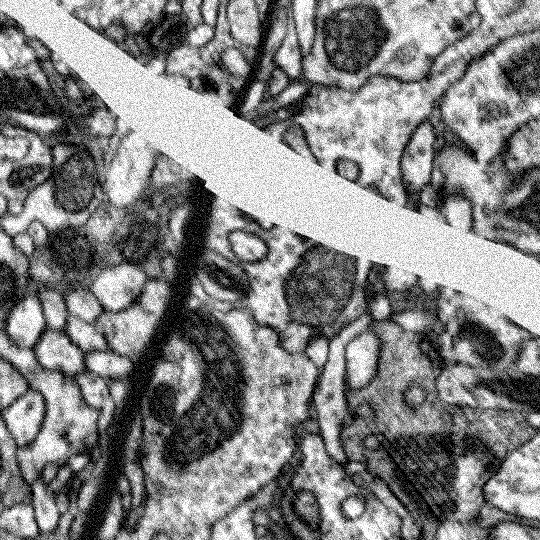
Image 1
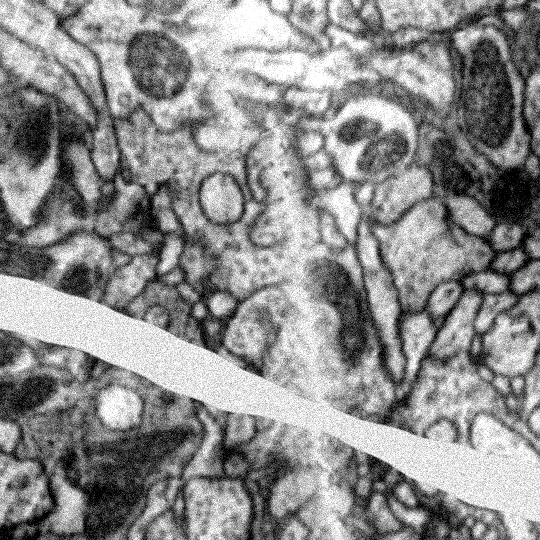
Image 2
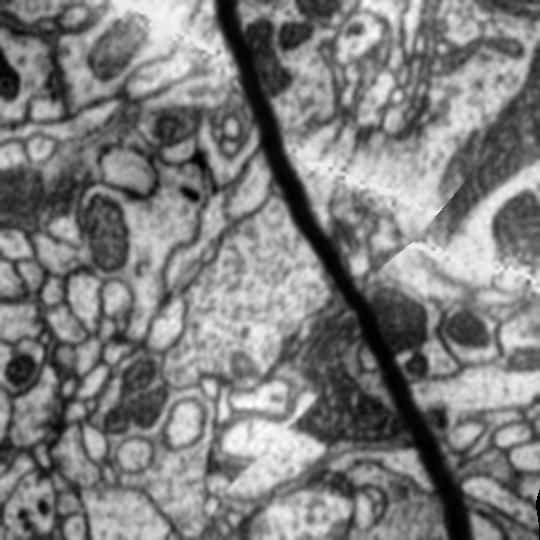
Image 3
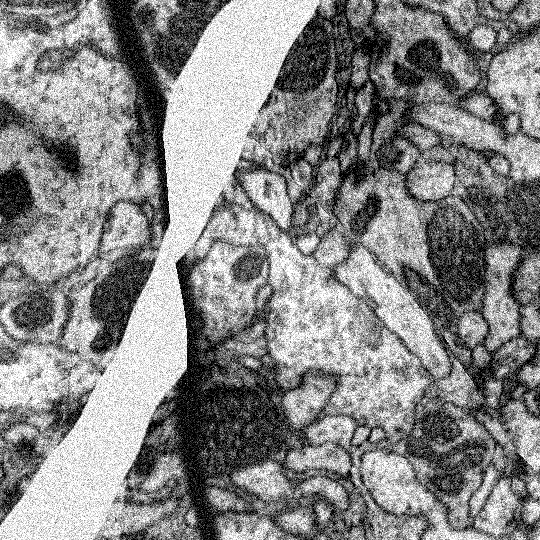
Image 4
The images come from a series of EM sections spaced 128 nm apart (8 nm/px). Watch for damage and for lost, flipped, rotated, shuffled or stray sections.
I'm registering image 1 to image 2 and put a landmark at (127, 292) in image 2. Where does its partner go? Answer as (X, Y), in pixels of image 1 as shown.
(414, 332)

